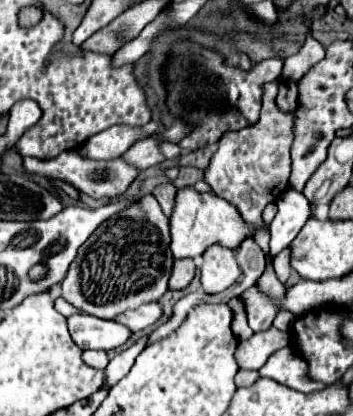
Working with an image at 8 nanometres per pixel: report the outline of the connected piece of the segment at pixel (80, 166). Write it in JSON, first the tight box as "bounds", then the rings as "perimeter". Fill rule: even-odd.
{"bounds":[25,150,137,198],"perimeter":[[[67,150],[63,154],[59,154],[57,158],[51,158],[51,160],[39,160],[39,158],[25,158],[25,168],[33,174],[39,174],[39,176],[45,176],[45,178],[61,178],[61,180],[67,180],[71,182],[77,190],[93,196],[93,198],[113,198],[121,192],[125,192],[125,188],[137,178],[137,170],[123,162],[121,158],[115,158],[115,160],[107,160],[107,162],[95,162],[95,160],[87,160],[87,158],[81,158],[75,150]]]}

